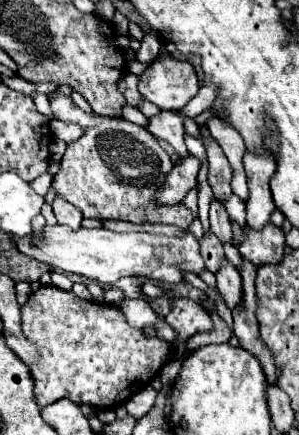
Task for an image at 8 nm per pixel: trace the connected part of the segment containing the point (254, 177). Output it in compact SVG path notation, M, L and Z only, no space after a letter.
M247 152L243 162L249 182L247 226L253 230L263 230L263 226L271 220L271 214L277 210L269 190L269 180L275 172L275 160L273 156L255 156Z

